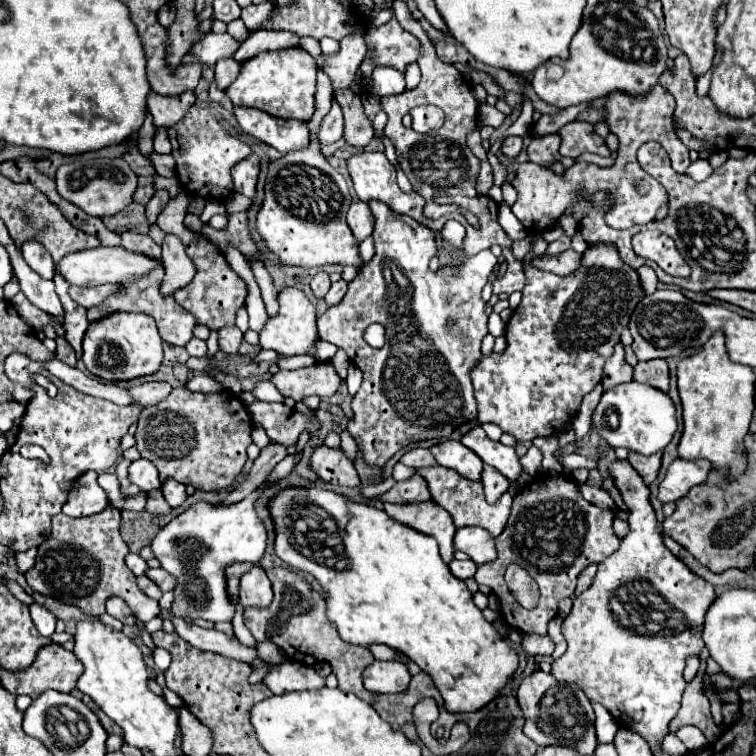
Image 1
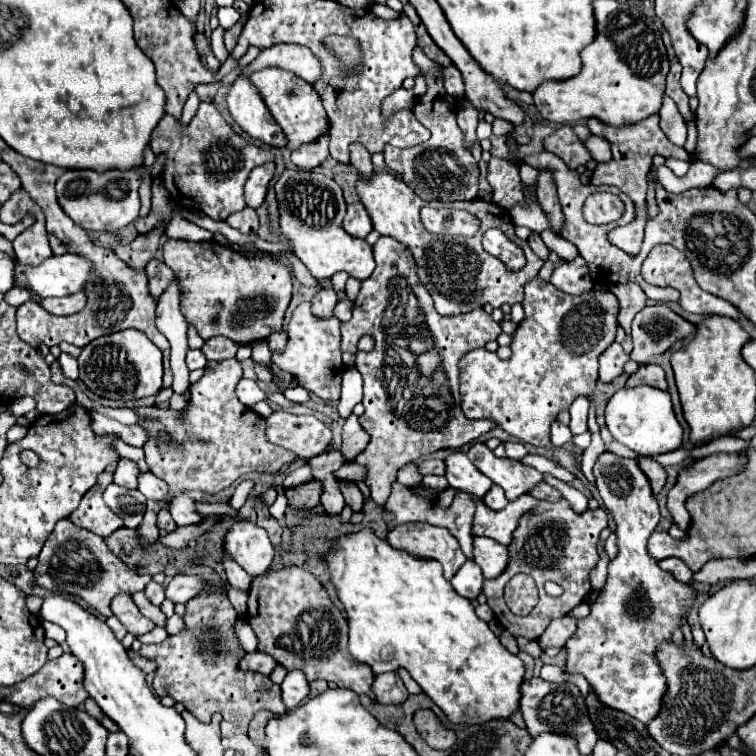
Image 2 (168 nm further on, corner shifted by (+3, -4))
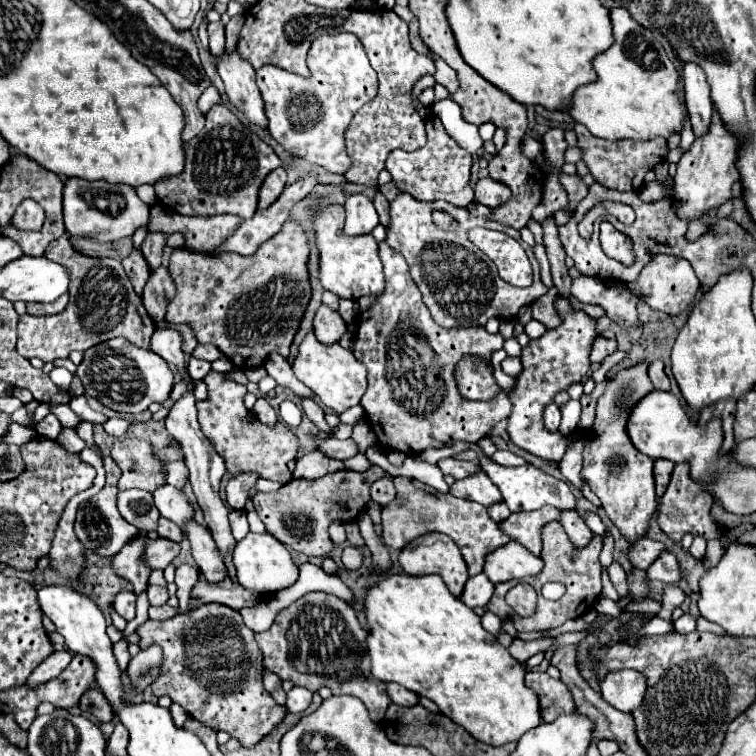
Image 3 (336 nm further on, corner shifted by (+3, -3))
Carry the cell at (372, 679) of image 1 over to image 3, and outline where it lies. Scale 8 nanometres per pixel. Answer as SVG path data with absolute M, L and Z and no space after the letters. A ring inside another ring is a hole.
M388 685L388 693L390 693L390 699L396 703L396 705L402 705L402 707L414 707L418 705L418 695L404 689L402 685Z

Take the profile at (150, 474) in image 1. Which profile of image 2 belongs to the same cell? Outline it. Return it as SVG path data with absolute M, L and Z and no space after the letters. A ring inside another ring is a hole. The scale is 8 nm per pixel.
M140 472L138 476L138 490L148 498L148 500L172 500L166 494L166 482L158 480L152 472Z

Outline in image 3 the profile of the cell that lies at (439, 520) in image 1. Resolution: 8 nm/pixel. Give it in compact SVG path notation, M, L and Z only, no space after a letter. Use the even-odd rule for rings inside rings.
M438 532L427 533L420 537L420 541L402 549L400 565L404 573L412 577L440 575L454 597L462 595L468 581L468 569L458 553L458 545Z

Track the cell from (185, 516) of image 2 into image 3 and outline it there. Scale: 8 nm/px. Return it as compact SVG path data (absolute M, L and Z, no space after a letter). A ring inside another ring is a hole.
M190 521L188 529L188 541L192 545L194 561L200 569L200 575L210 583L220 583L226 579L226 565L222 561L222 555L206 527L202 527L198 521Z

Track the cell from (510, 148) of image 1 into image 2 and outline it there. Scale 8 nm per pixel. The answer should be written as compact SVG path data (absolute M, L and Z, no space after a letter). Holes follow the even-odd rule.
M492 158L488 162L488 182L492 186L492 200L510 210L514 202L522 200L520 174L510 158Z

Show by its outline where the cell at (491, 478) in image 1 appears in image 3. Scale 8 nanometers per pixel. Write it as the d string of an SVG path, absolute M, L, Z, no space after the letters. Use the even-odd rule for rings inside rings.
M504 501L502 503L494 503L492 507L488 507L488 515L490 515L490 519L494 523L502 523L510 515L510 509L506 509Z

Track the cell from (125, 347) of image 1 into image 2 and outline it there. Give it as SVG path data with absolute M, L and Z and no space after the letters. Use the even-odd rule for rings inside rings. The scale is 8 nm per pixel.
M120 330L102 338L96 338L82 348L78 356L80 380L98 396L110 400L130 402L136 398L152 396L162 386L162 352L140 330Z

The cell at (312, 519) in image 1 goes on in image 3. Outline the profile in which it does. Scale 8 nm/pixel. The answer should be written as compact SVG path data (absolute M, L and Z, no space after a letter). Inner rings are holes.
M384 575L382 581L368 589L366 615L370 625L368 649L372 659L372 673L384 683L398 683L418 695L432 699L440 711L466 729L474 739L486 745L506 745L518 741L526 731L542 725L538 695L524 685L524 665L510 657L484 627L478 615L454 597L438 575L410 577L410 575Z

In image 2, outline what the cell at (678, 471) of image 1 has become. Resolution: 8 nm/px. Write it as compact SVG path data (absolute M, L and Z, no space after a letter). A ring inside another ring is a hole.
M712 454L706 458L692 460L690 464L680 468L678 480L668 492L666 506L682 530L688 530L690 524L690 516L684 506L686 498L700 490L706 490L716 480L738 474L738 470L742 470L742 462L744 458L738 454Z

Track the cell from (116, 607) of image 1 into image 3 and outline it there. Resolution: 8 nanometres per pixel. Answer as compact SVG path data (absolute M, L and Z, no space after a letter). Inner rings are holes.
M120 591L116 597L114 597L114 609L118 615L122 615L126 621L134 619L136 611L134 611L134 593L132 591Z

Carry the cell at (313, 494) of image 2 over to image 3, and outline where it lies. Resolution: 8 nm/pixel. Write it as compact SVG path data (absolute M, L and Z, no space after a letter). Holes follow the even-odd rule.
M372 465L364 473L342 469L336 473L328 473L320 479L312 479L312 481L292 479L290 483L282 485L278 491L256 493L252 503L254 503L258 517L266 525L268 533L274 535L280 543L308 557L326 557L334 549L334 543L328 535L328 527L334 521L340 521L340 523L356 521L360 513L366 511L368 503L372 501L370 485L386 475L388 473L382 467Z

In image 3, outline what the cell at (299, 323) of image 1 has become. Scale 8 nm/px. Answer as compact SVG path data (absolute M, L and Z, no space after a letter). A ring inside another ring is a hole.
M312 333L306 335L306 339L300 345L300 353L294 361L294 375L298 377L298 381L302 381L306 387L310 387L316 397L330 409L334 409L336 413L342 413L354 405L360 403L368 379L366 379L366 367L356 361L352 351L346 351L344 347L340 347L338 343L326 347L322 345Z

